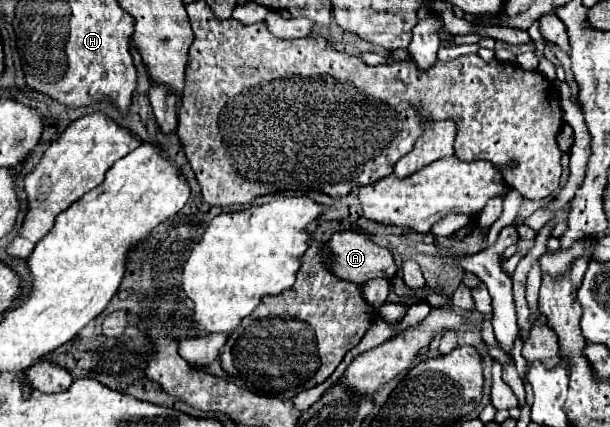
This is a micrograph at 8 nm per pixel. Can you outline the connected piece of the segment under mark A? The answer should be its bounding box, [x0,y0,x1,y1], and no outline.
[328,231,398,285]

